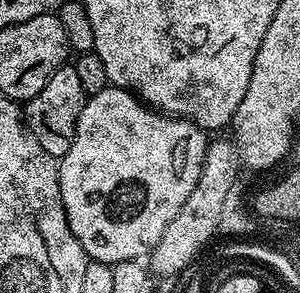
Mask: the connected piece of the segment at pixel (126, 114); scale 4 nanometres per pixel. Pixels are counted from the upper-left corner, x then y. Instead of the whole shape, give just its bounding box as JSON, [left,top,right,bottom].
[58,85,207,264]

